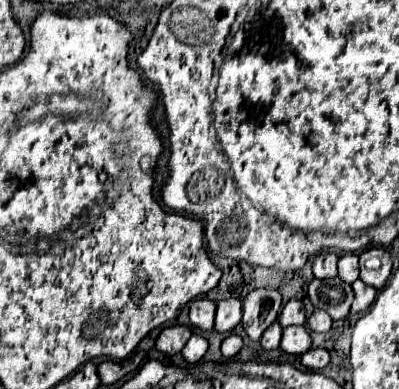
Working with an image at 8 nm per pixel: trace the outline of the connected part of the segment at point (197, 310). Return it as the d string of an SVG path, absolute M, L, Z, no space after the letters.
M196 299L190 305L190 323L202 331L212 331L216 303L208 299Z

